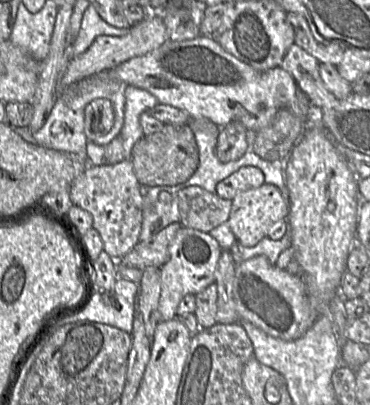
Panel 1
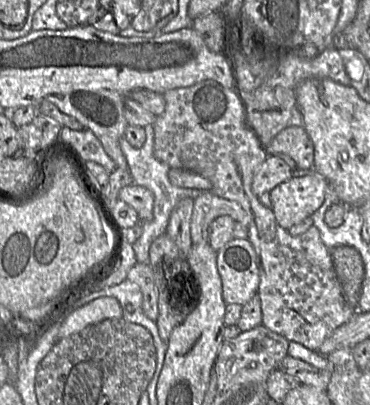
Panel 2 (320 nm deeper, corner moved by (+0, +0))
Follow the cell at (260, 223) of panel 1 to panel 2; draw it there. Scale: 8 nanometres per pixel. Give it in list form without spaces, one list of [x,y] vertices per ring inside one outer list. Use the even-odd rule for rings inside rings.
[[[314,171],[293,177],[270,194],[271,209],[277,223],[285,230],[311,215],[323,204],[328,188],[327,180]]]

